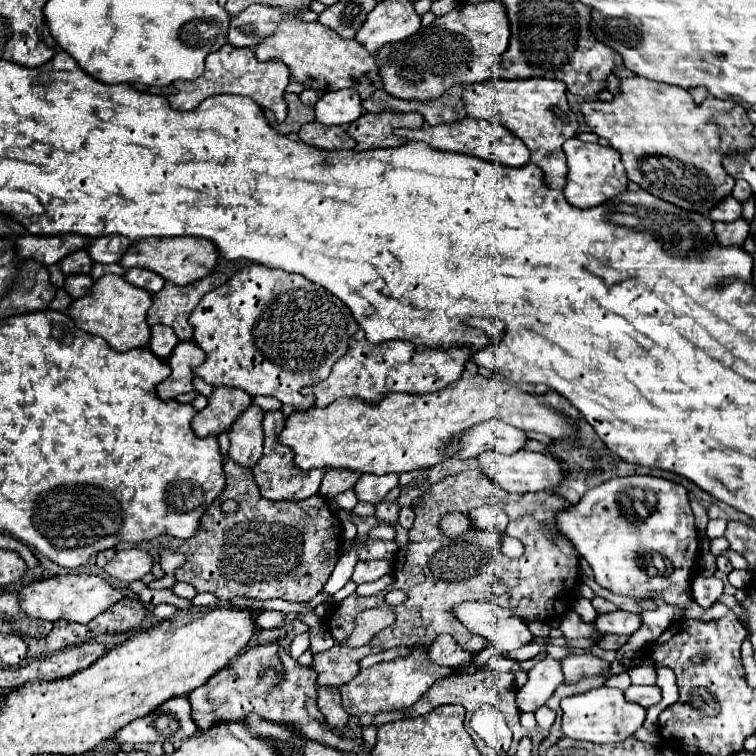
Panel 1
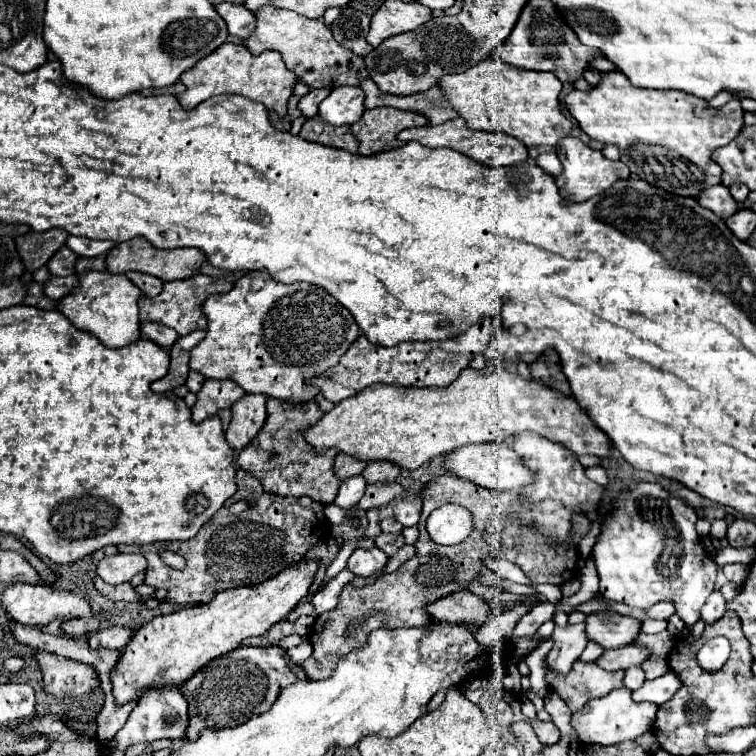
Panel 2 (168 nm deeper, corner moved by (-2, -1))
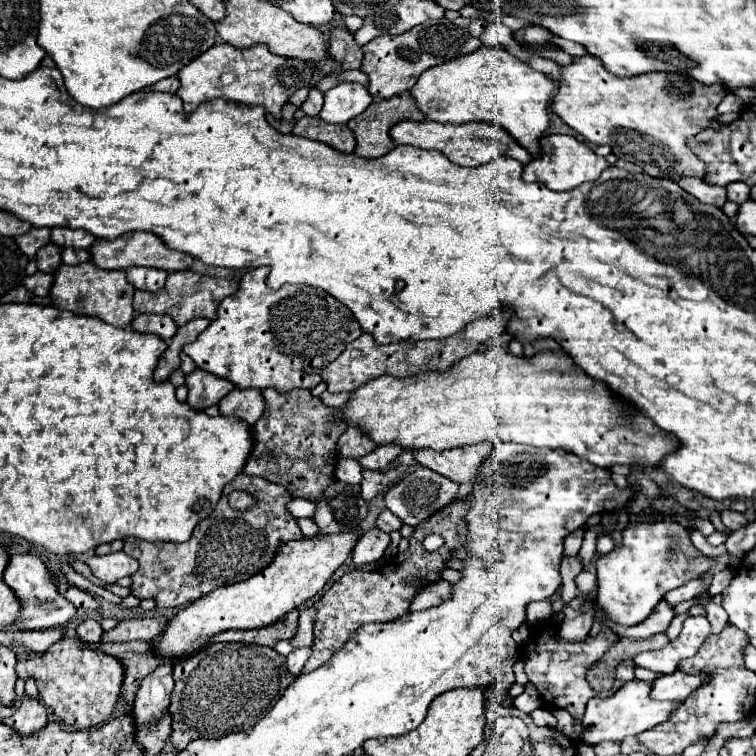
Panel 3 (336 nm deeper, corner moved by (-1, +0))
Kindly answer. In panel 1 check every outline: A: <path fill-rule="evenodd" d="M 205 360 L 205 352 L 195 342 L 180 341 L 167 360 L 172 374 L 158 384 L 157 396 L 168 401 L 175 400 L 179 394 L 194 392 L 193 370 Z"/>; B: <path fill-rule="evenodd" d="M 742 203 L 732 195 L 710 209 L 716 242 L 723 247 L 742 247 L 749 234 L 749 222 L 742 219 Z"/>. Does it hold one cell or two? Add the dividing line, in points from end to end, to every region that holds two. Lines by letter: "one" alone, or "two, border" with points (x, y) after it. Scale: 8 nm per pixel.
A: one
B: two, border (741, 218), (729, 222), (713, 221)

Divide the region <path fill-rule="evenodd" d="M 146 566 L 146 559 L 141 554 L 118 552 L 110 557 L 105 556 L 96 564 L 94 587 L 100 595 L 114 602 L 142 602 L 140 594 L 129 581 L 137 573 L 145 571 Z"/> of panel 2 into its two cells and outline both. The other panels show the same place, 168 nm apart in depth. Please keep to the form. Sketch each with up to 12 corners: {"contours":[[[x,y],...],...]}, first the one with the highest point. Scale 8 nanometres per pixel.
{"contours":[[[116,553],[96,564],[109,585],[129,582],[145,571],[141,554]],[[94,575],[100,595],[116,601],[142,602],[130,582],[109,585]]]}

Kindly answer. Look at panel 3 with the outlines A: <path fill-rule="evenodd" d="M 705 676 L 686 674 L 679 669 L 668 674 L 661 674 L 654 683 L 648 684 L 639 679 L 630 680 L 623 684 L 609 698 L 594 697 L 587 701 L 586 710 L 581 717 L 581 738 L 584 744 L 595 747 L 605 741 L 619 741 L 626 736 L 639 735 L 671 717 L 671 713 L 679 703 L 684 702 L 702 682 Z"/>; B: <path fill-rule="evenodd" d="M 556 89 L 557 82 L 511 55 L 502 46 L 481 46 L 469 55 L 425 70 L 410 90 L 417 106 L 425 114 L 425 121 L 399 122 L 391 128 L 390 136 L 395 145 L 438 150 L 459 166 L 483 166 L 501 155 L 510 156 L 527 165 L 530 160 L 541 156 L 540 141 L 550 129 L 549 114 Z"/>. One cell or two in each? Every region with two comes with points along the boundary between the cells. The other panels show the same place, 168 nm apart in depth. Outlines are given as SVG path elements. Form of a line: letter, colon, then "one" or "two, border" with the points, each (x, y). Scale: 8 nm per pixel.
A: two, border (651, 684), (649, 695), (653, 699), (675, 700), (679, 702)
B: two, border (426, 119), (453, 124), (472, 121), (496, 123), (520, 143), (533, 158)

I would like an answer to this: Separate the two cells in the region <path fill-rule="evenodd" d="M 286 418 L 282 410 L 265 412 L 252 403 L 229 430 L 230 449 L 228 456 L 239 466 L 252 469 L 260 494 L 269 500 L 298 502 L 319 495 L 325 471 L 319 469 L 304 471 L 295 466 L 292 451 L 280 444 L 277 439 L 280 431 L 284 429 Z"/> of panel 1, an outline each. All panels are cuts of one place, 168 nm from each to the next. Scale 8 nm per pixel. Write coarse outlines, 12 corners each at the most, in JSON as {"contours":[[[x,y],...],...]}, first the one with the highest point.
{"contours":[[[252,403],[229,430],[229,459],[254,469],[265,411]],[[282,410],[265,412],[263,455],[254,469],[269,500],[319,495],[324,470],[300,470],[277,439]]]}

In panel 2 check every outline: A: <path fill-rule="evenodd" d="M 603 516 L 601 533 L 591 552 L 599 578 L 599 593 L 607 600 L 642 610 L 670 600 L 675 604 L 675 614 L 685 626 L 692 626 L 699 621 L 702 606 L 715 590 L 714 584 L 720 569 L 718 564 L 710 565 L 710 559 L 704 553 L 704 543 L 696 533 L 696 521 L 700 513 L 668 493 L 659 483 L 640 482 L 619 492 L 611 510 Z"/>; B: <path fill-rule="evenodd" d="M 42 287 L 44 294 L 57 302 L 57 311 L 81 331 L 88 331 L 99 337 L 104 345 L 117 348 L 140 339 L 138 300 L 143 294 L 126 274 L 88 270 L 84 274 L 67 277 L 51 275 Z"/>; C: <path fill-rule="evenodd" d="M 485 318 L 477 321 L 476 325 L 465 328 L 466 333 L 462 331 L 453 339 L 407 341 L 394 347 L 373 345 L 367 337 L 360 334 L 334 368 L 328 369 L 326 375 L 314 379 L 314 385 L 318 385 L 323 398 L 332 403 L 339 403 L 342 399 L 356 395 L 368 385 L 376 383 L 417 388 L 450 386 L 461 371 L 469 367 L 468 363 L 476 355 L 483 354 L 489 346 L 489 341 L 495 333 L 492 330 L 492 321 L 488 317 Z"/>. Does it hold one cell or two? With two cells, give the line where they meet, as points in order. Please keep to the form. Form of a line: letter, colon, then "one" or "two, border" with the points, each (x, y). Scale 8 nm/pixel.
A: one
B: two, border (77, 274), (77, 282), (69, 293), (56, 301)
C: one

